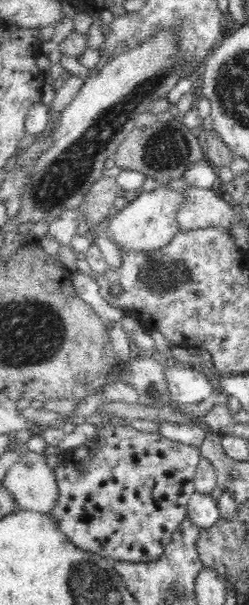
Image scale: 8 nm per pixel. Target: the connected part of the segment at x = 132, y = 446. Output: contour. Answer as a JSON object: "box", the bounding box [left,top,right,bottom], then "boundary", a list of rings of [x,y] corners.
{"box":[50,424,202,562],"boundary":[[[108,424],[96,430],[84,445],[60,454],[62,463],[55,470],[59,487],[58,507],[50,513],[66,537],[79,546],[113,562],[148,562],[158,559],[172,534],[188,515],[188,500],[195,492],[195,473],[202,457],[198,447],[168,441],[159,432],[144,432],[131,426]]]}

